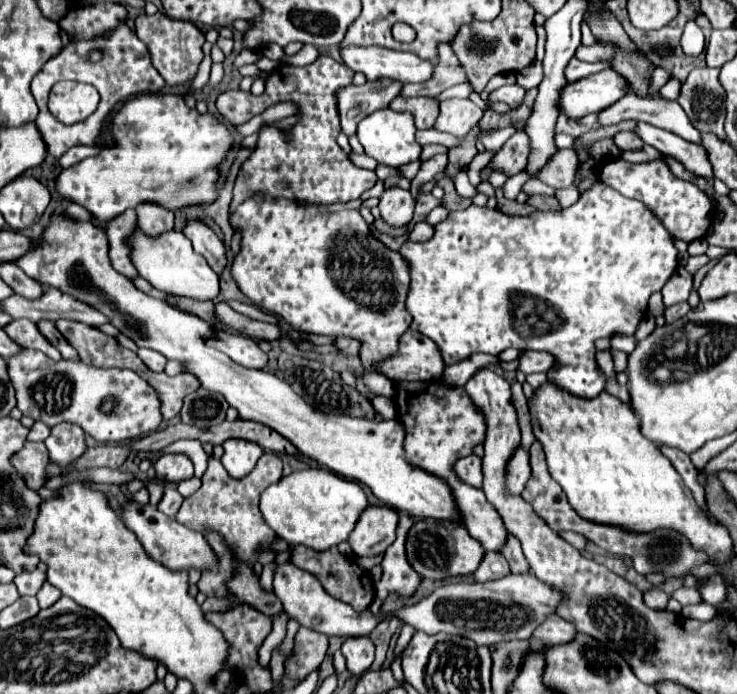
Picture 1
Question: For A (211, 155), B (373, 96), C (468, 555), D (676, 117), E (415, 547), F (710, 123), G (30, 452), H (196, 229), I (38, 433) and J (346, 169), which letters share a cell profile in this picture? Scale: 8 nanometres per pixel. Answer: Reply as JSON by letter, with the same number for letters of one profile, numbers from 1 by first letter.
{"A":1,"B":2,"C":3,"D":4,"E":3,"F":5,"G":6,"H":7,"I":8,"J":9}

